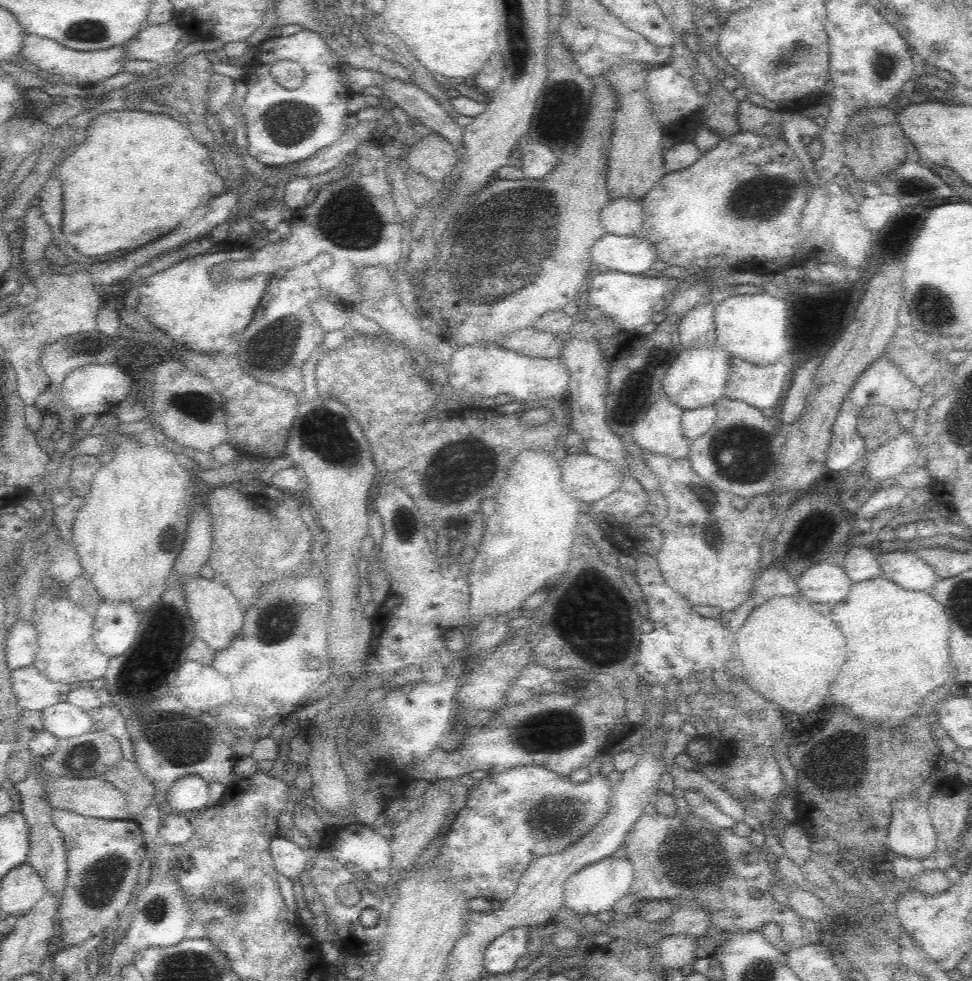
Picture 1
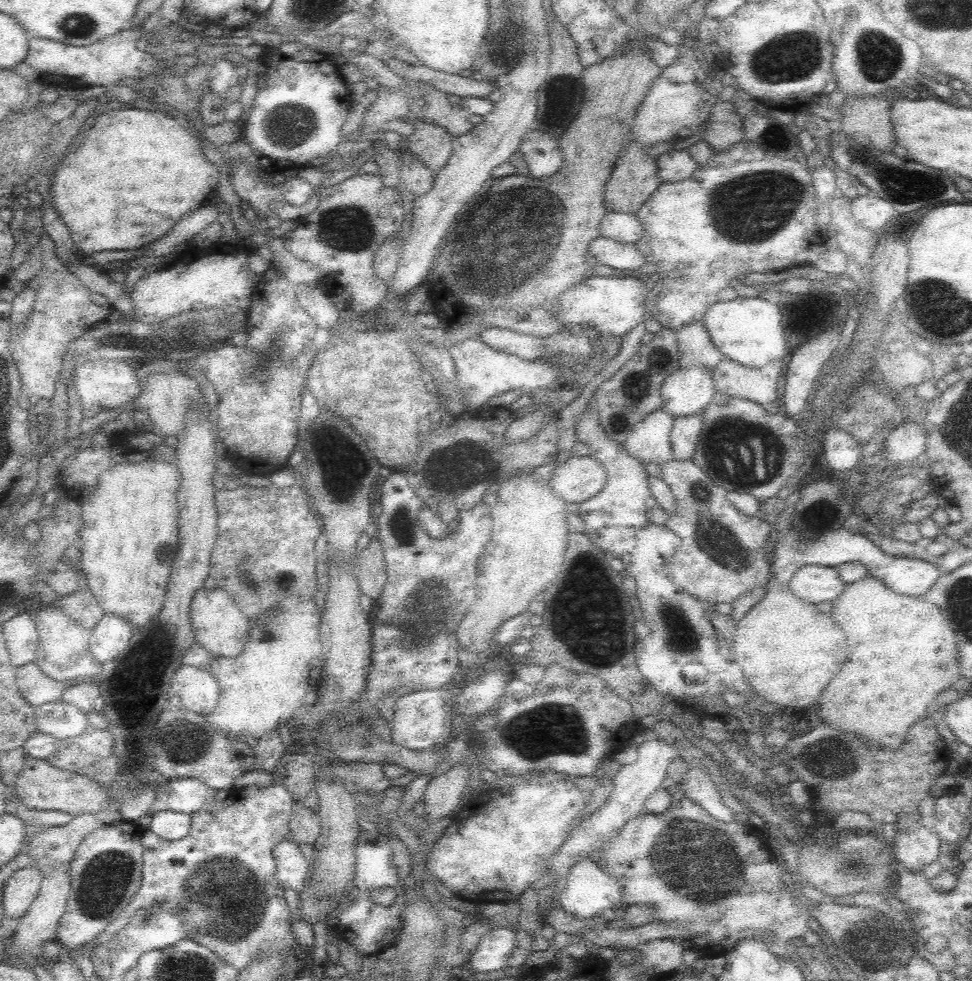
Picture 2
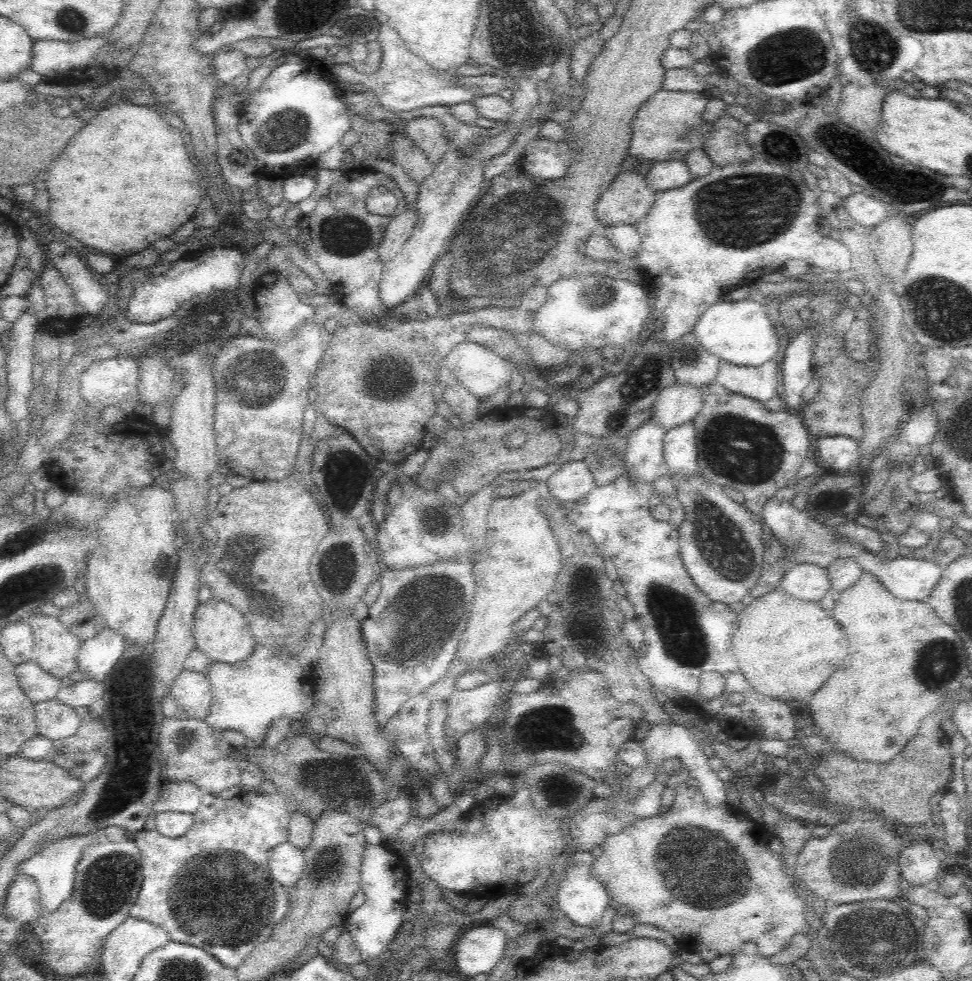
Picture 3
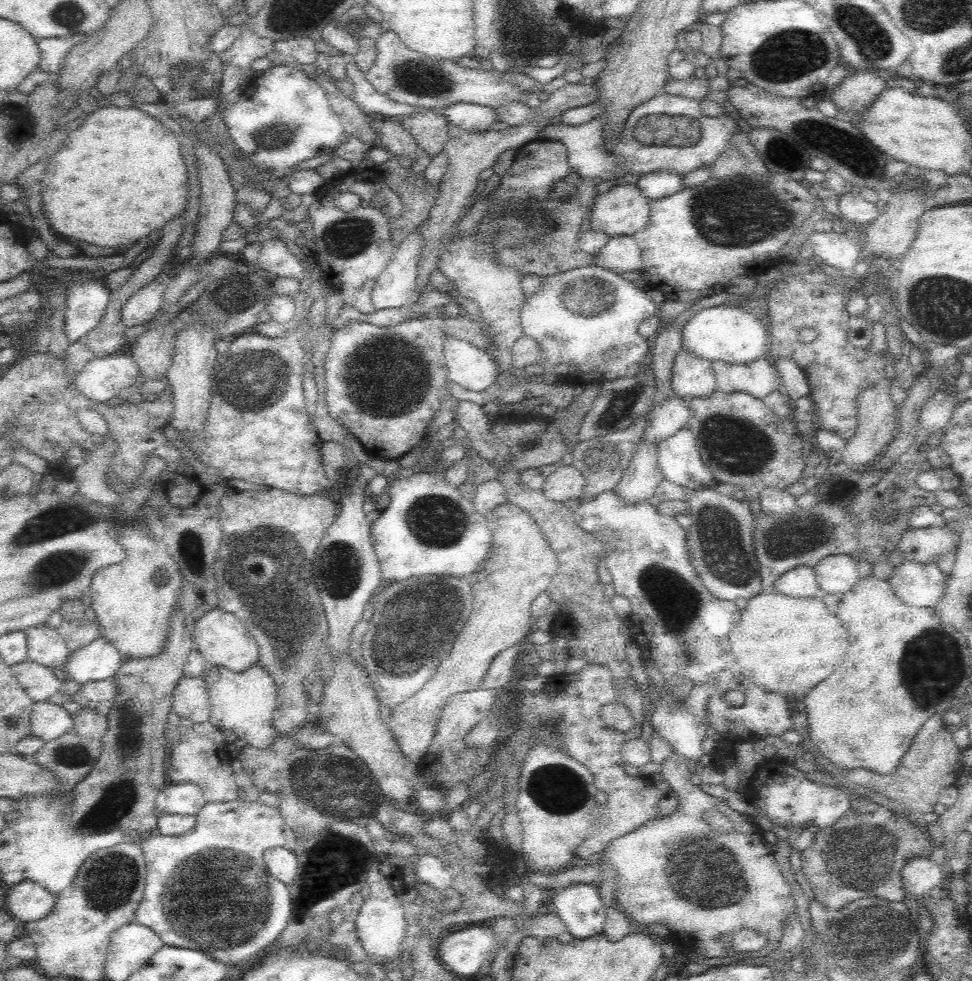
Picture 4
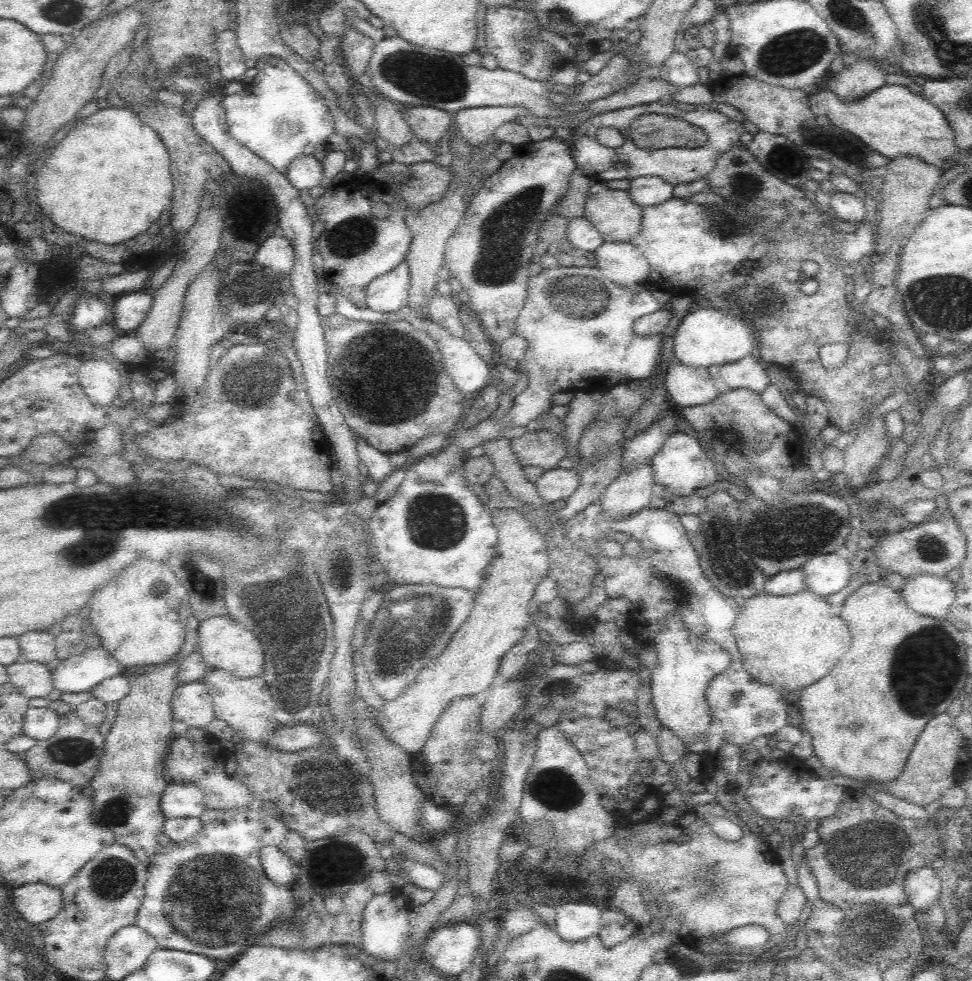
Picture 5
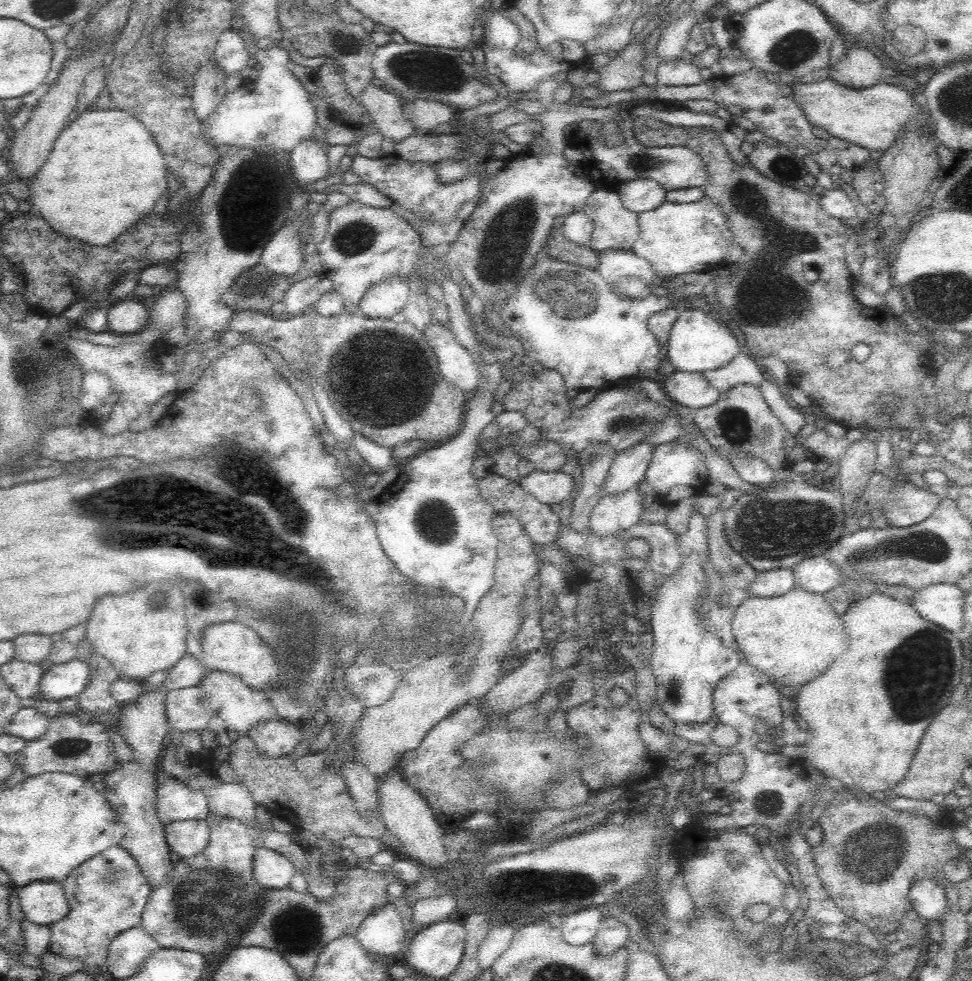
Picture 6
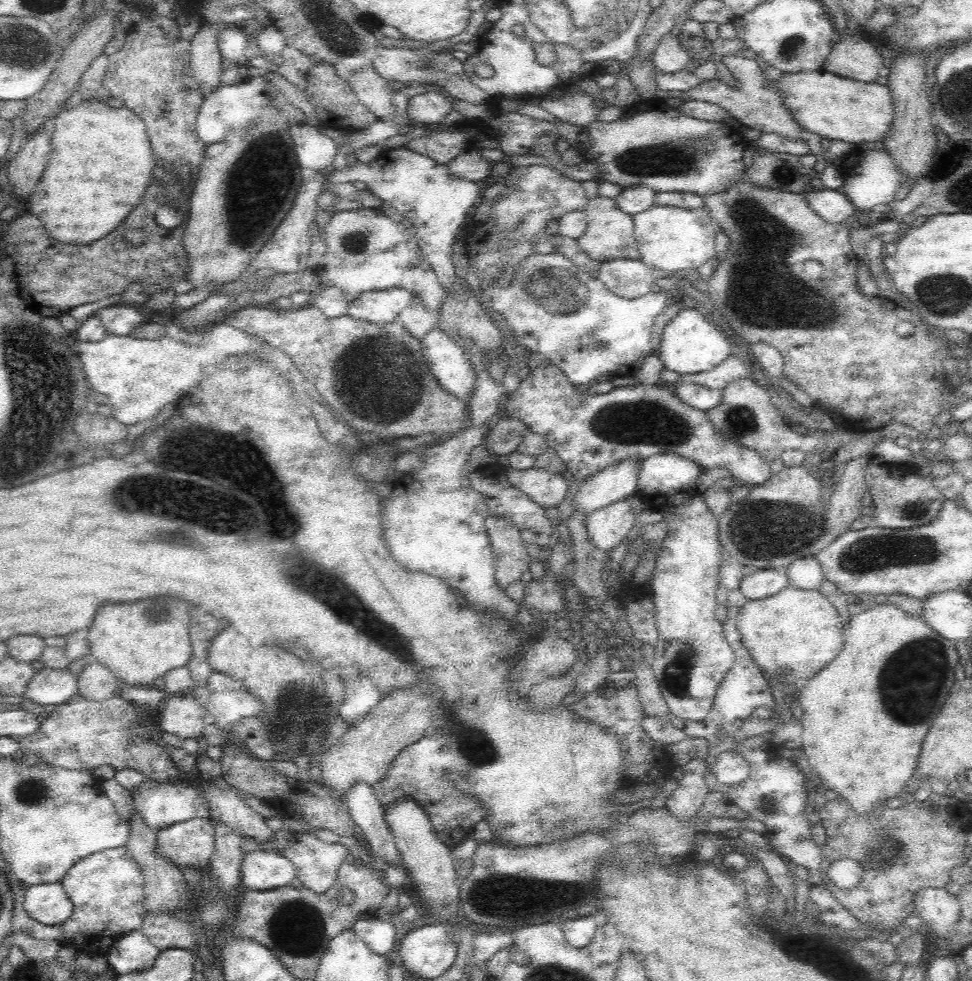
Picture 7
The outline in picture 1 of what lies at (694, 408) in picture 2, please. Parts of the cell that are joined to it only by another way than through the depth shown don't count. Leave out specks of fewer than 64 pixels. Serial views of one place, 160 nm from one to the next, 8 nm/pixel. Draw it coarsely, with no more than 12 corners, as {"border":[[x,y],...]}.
{"border":[[719,344],[682,348],[662,379],[686,410],[725,395],[730,356]]}

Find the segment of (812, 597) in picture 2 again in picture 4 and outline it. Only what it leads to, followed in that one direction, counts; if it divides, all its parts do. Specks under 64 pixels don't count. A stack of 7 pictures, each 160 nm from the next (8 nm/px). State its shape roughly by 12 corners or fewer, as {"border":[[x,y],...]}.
{"border":[[814,567],[788,570],[773,586],[796,598],[819,588]]}

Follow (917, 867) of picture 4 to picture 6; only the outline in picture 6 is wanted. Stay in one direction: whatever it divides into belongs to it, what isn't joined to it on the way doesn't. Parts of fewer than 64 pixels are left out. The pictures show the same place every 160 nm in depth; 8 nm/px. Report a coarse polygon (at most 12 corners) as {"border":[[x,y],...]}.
{"border":[[922,878],[909,890],[909,907],[926,920],[946,912],[941,879]]}

